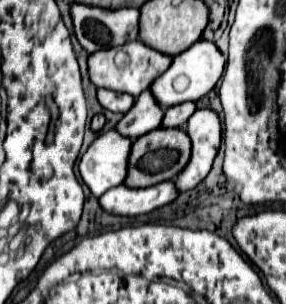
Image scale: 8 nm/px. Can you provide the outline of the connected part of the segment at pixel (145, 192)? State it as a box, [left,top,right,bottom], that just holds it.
[100,179,178,217]

